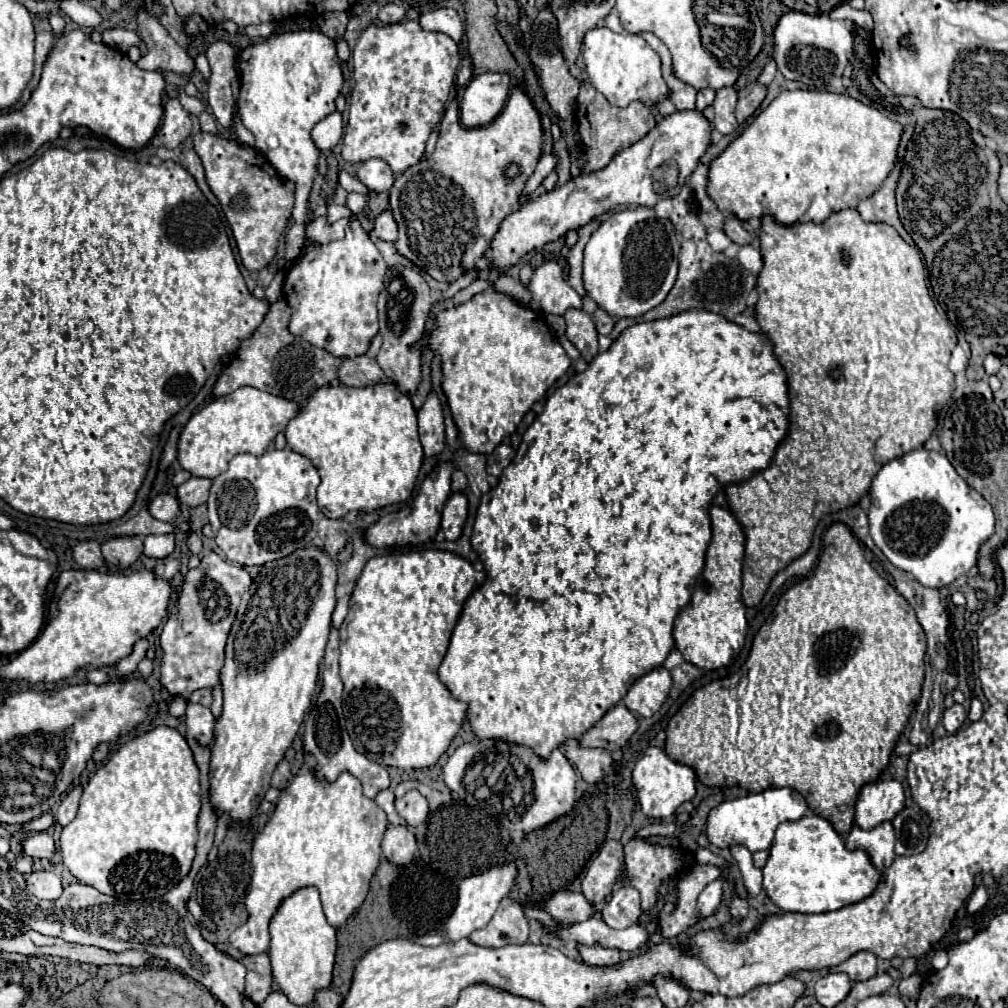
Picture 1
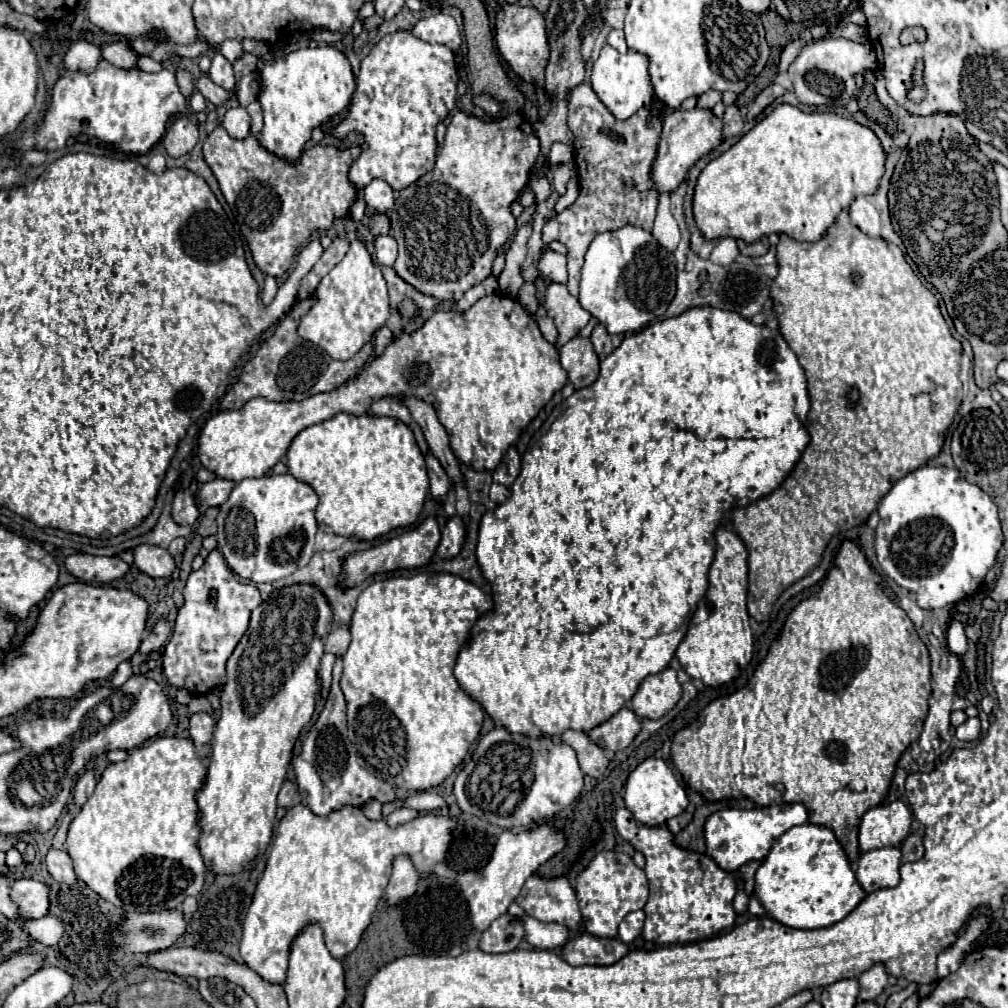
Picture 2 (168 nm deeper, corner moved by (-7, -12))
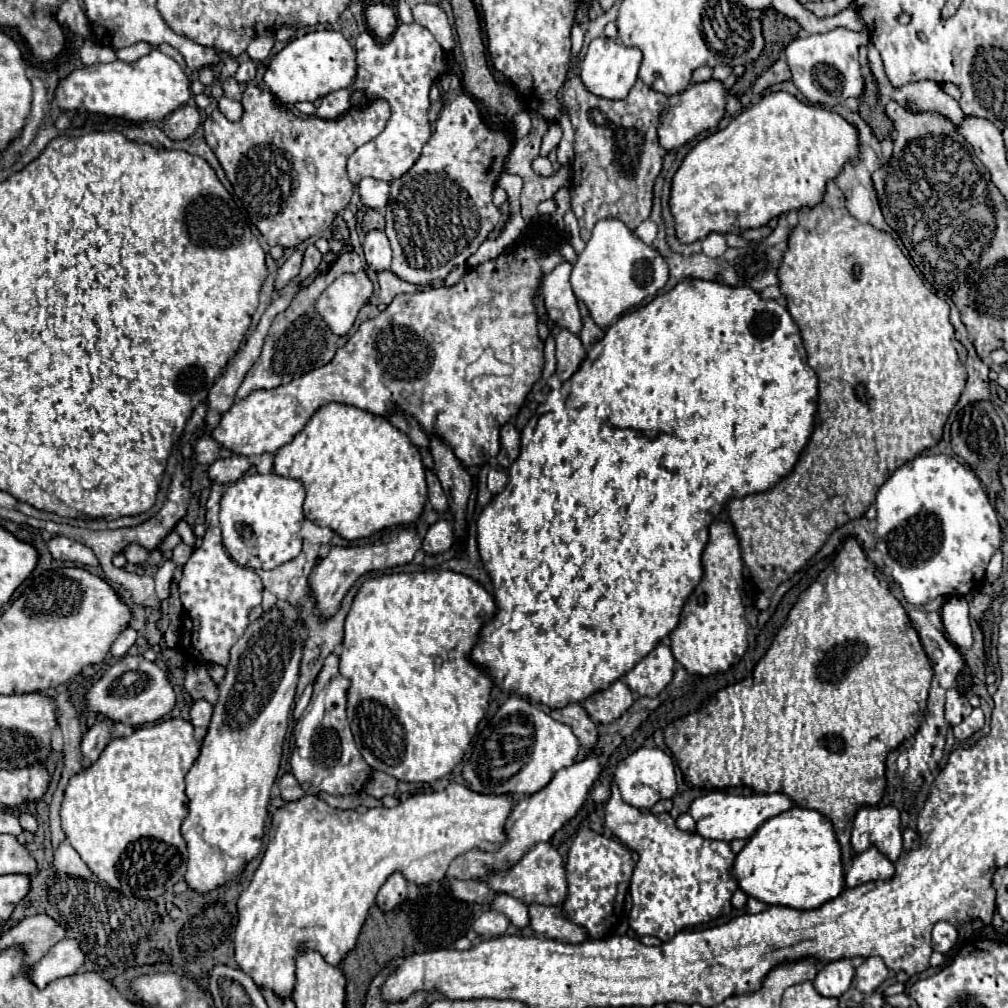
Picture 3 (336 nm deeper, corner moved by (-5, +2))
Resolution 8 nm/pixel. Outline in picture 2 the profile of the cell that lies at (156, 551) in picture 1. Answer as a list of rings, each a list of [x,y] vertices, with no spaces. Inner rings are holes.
[[[140,544],[132,552],[134,552],[134,566],[150,578],[168,578],[176,568],[174,558],[164,548],[152,544],[144,546]]]

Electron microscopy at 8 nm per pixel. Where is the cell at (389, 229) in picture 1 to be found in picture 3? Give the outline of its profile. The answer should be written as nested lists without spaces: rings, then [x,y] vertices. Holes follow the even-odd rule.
[[[370,230],[366,234],[362,250],[364,250],[364,256],[366,256],[368,270],[382,272],[382,270],[390,268],[392,248],[390,248],[390,240],[384,234],[384,230]]]

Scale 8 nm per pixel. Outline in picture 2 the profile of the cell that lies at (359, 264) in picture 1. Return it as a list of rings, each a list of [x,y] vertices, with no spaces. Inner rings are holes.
[[[352,238],[344,260],[334,266],[326,278],[322,278],[314,296],[318,300],[302,318],[298,334],[304,340],[310,340],[316,346],[324,348],[334,360],[352,358],[368,340],[372,340],[374,332],[386,324],[386,318],[390,314],[386,280],[380,268],[372,262],[372,256],[366,250],[364,242],[356,238]]]

